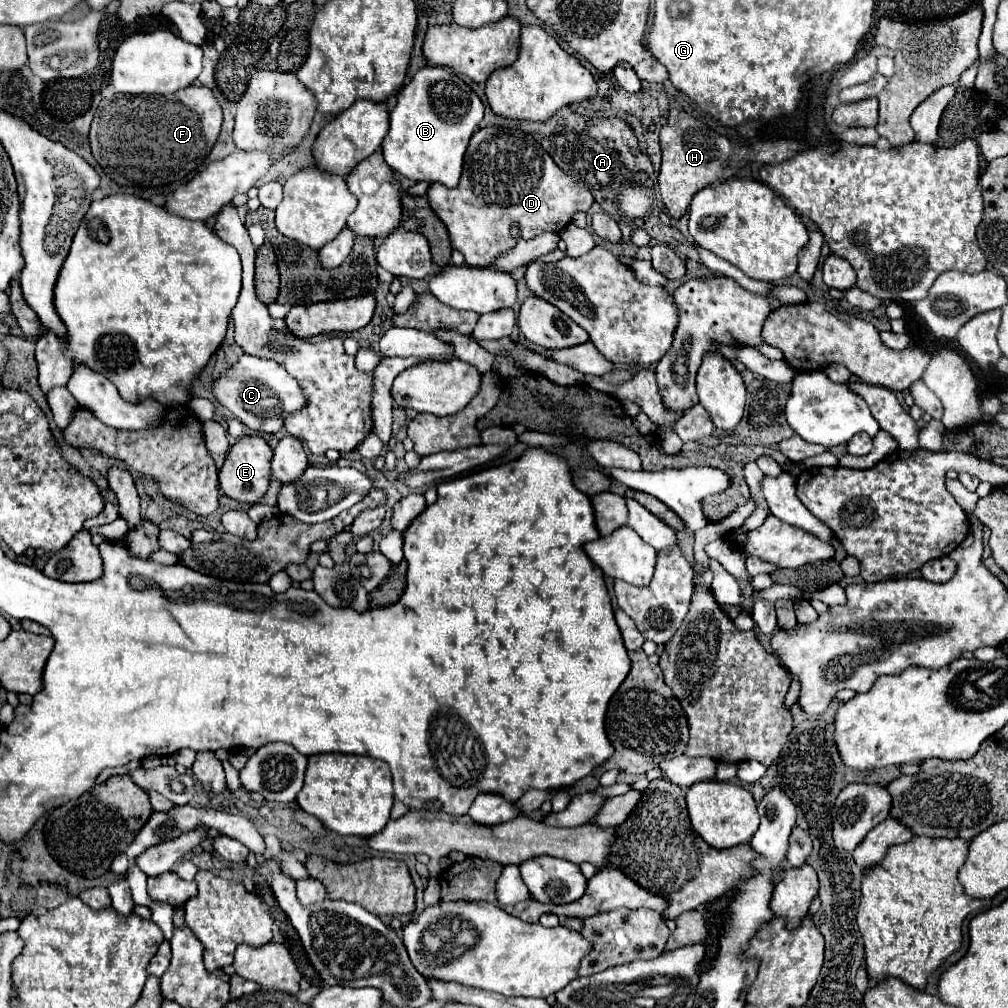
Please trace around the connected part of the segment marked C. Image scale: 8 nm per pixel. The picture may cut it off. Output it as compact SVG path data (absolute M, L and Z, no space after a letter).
M243 355L217 383L213 383L213 395L249 429L277 433L283 429L285 417L305 407L305 395L297 385L297 379L289 377L283 365L275 361Z

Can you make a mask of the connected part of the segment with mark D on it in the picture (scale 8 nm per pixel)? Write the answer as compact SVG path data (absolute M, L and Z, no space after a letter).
M485 127L475 131L465 153L459 185L455 189L447 189L445 185L431 183L427 197L431 209L437 213L437 217L445 223L449 231L451 247L461 251L465 255L465 261L477 267L491 265L501 253L513 249L517 239L513 239L509 233L511 223L519 223L521 239L529 241L545 231L563 231L565 225L569 225L573 213L589 211L595 201L589 189L579 187L571 177L567 177L531 135L505 127Z

